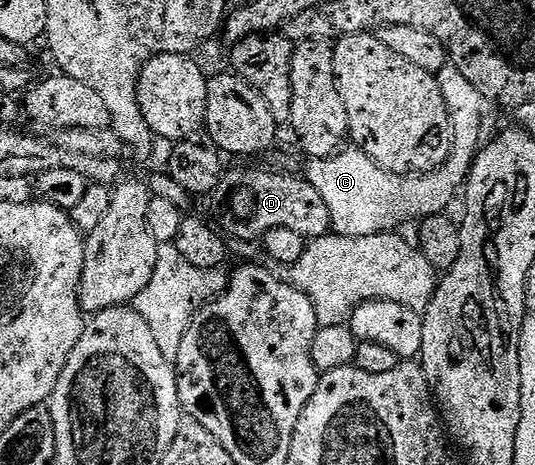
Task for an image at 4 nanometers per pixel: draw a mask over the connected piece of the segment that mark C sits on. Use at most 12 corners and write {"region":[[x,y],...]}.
{"region":[[452,64],[437,76],[453,143],[410,180],[363,151],[309,158],[334,234],[446,213],[483,145],[487,103]]}

